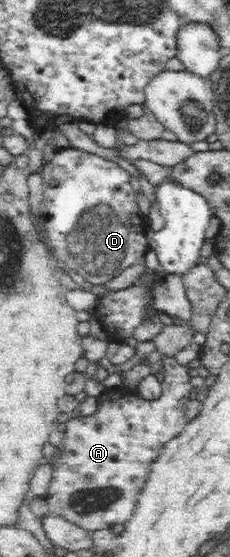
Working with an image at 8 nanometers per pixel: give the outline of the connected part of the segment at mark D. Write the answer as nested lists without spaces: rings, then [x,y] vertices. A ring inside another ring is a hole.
[[[68,147],[58,149],[52,160],[43,166],[41,176],[44,192],[38,212],[48,239],[55,249],[56,259],[61,264],[74,270],[91,285],[100,286],[144,260],[150,250],[145,231],[148,226],[146,219],[141,216],[138,198],[132,187],[132,174],[128,170],[102,156]]]

